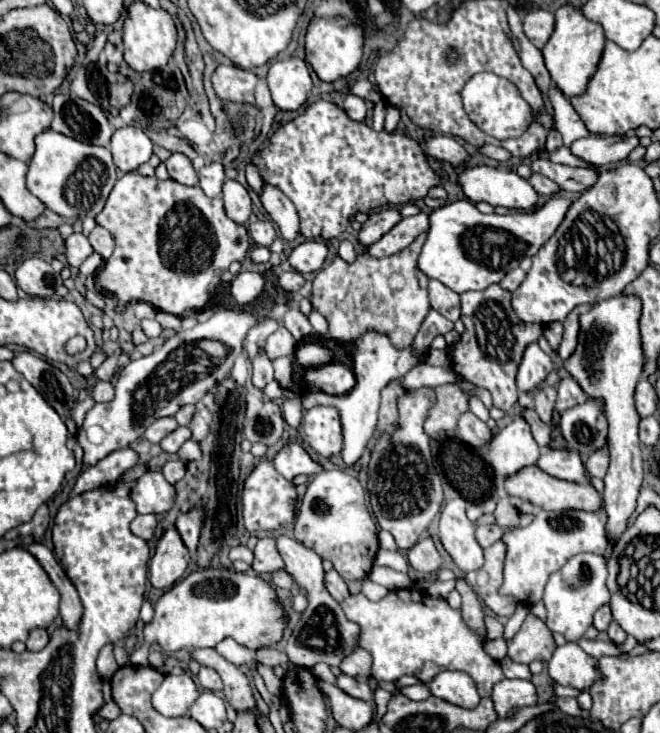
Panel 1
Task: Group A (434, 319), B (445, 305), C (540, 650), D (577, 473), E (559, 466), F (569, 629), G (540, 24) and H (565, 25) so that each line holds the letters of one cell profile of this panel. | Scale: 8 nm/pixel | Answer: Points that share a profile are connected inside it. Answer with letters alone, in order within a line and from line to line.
A
B
C
D E
F
G
H

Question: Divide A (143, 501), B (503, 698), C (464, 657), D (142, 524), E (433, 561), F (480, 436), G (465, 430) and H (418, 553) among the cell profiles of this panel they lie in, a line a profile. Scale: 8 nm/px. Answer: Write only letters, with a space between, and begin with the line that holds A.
A
B
C
D
E H
F G

